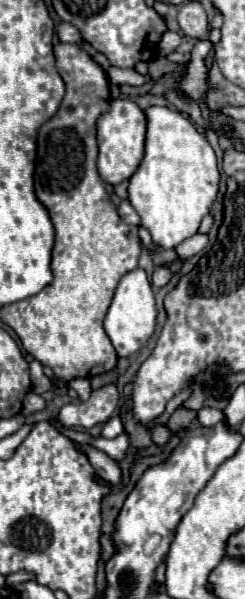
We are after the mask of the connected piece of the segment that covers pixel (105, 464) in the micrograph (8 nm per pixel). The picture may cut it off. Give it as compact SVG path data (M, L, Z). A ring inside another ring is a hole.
M85 445L83 451L87 453L87 457L89 457L89 461L91 461L93 469L95 469L95 473L103 481L107 481L111 487L121 487L121 483L123 483L121 467L109 455L105 455L103 451L97 451L95 447L89 447L89 445Z

